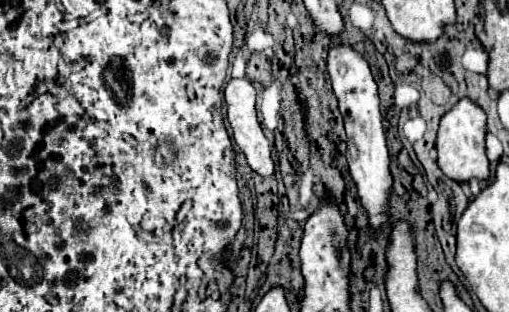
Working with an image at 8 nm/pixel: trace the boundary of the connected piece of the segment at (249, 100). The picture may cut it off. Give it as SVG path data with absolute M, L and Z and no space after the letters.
M240 78L240 80L230 80L224 88L224 96L226 96L226 106L228 106L228 122L232 126L234 132L234 140L238 144L238 148L244 152L248 166L258 172L260 176L272 176L274 172L274 162L270 158L270 144L258 124L256 118L256 90L252 86L252 82L248 78Z

